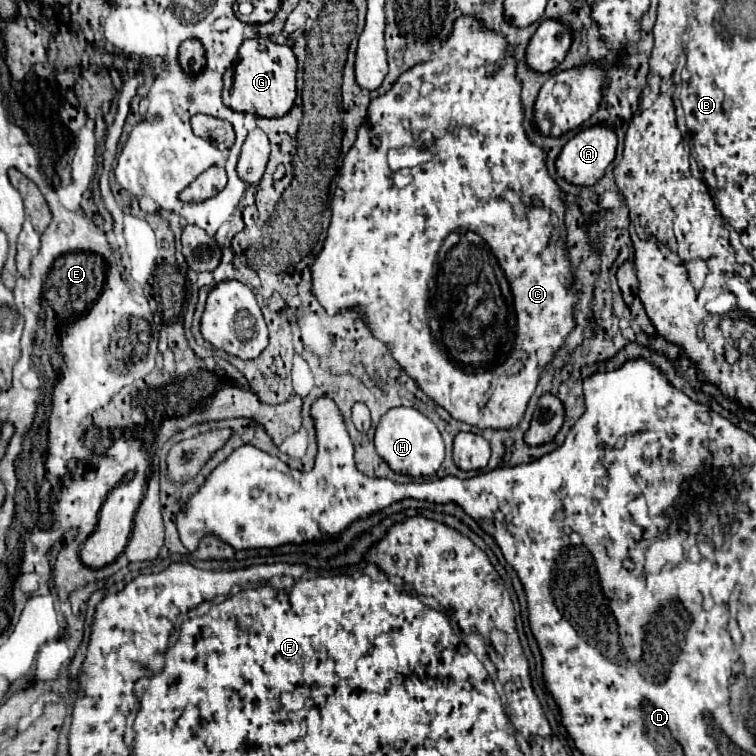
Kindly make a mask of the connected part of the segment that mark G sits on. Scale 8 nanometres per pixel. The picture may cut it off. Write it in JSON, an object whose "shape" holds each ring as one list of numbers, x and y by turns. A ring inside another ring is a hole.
{"shape":[[248,39,238,49,238,57,224,79,222,99,226,107,242,113,254,113,258,117,282,117,296,99,296,57,288,45,266,41,262,51,262,39]]}

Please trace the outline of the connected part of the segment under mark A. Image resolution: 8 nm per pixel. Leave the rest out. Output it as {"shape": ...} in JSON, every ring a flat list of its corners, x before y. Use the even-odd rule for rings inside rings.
{"shape":[[598,123,586,127,566,143,560,157,556,159,556,171,560,177,564,177,574,185,594,185,604,175,606,167,614,161,616,145,618,145,618,137,616,137,616,127,612,123]]}

